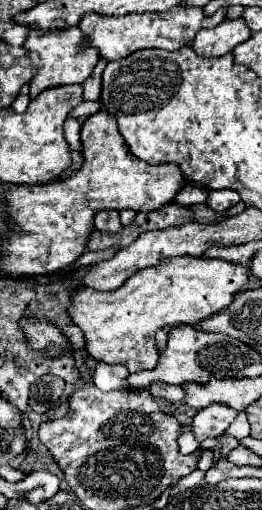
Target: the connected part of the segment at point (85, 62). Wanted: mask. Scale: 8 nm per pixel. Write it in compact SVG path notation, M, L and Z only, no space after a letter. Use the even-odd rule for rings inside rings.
M79 27L55 29L55 31L33 29L27 33L23 47L41 57L41 65L39 65L37 73L33 75L33 79L29 81L29 97L31 99L35 99L41 91L51 89L51 87L83 83L91 75L93 67L99 61L99 53L95 53L95 49L85 49L83 53L79 53L79 41L83 41L83 33L79 33Z

